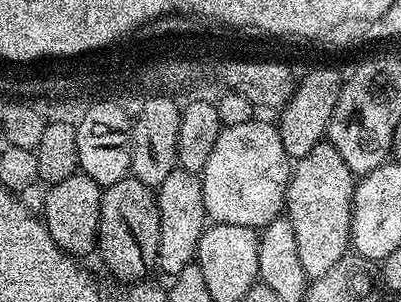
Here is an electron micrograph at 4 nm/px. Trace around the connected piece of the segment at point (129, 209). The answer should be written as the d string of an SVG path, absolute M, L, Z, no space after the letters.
M129 174L123 180L114 182L114 186L103 189L100 197L100 239L98 241L99 255L104 255L104 264L117 276L118 279L124 280L120 282L144 282L149 279L148 276L153 271L154 273L158 268L158 238L160 237L160 215L158 214L158 202L156 201L156 192L148 188L142 182L138 182L136 177Z

